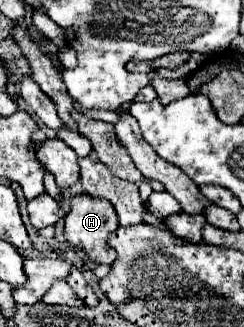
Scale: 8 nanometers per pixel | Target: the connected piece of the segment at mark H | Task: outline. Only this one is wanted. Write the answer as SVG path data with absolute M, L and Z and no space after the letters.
M86 193L76 195L72 199L72 209L66 215L66 227L64 227L64 237L70 245L84 249L84 253L96 261L96 263L106 263L112 265L116 259L116 251L108 245L108 237L112 235L112 231L118 229L118 219L116 219L116 211L112 209L112 205L104 199L94 199L88 197Z

